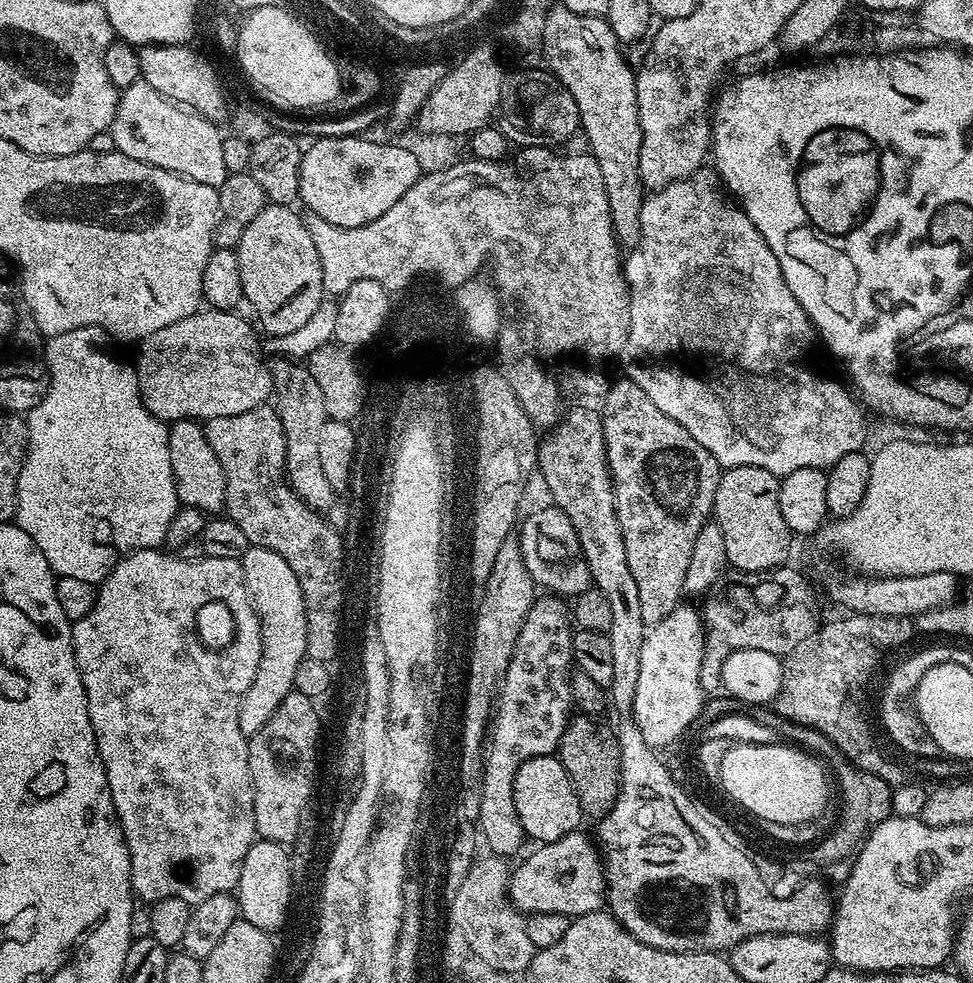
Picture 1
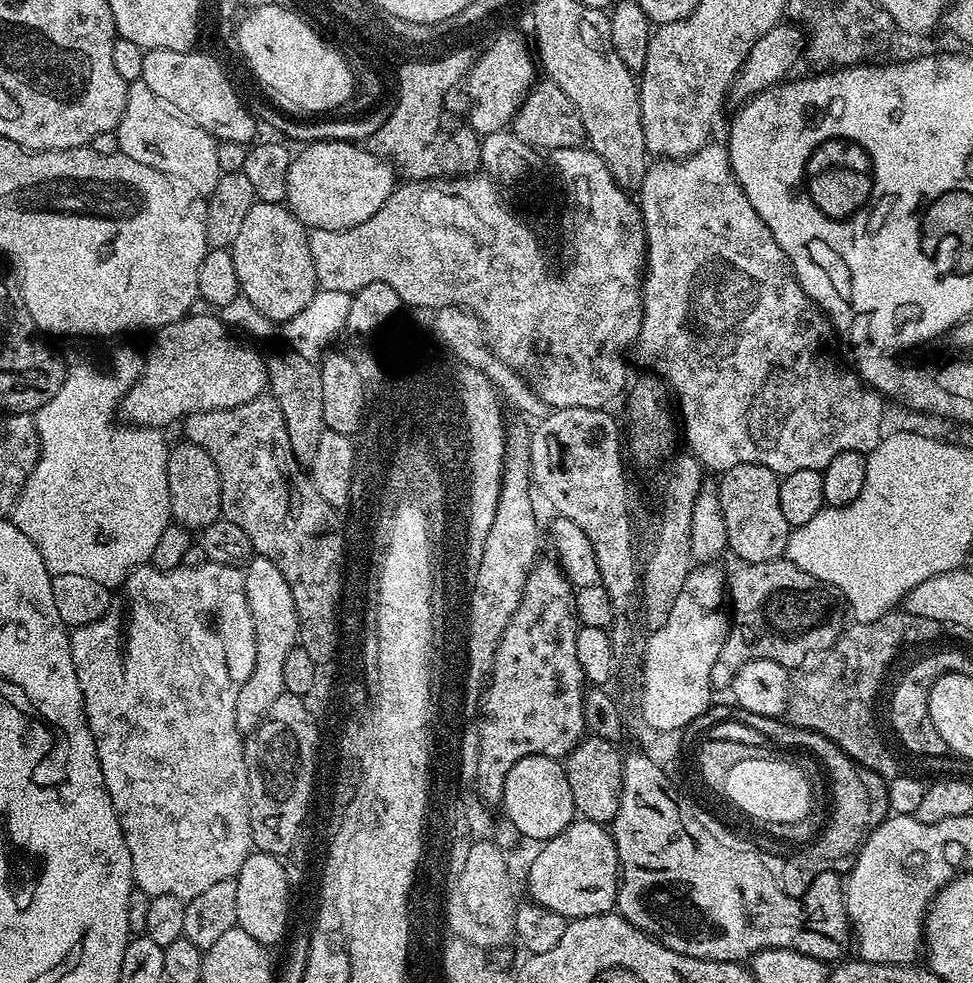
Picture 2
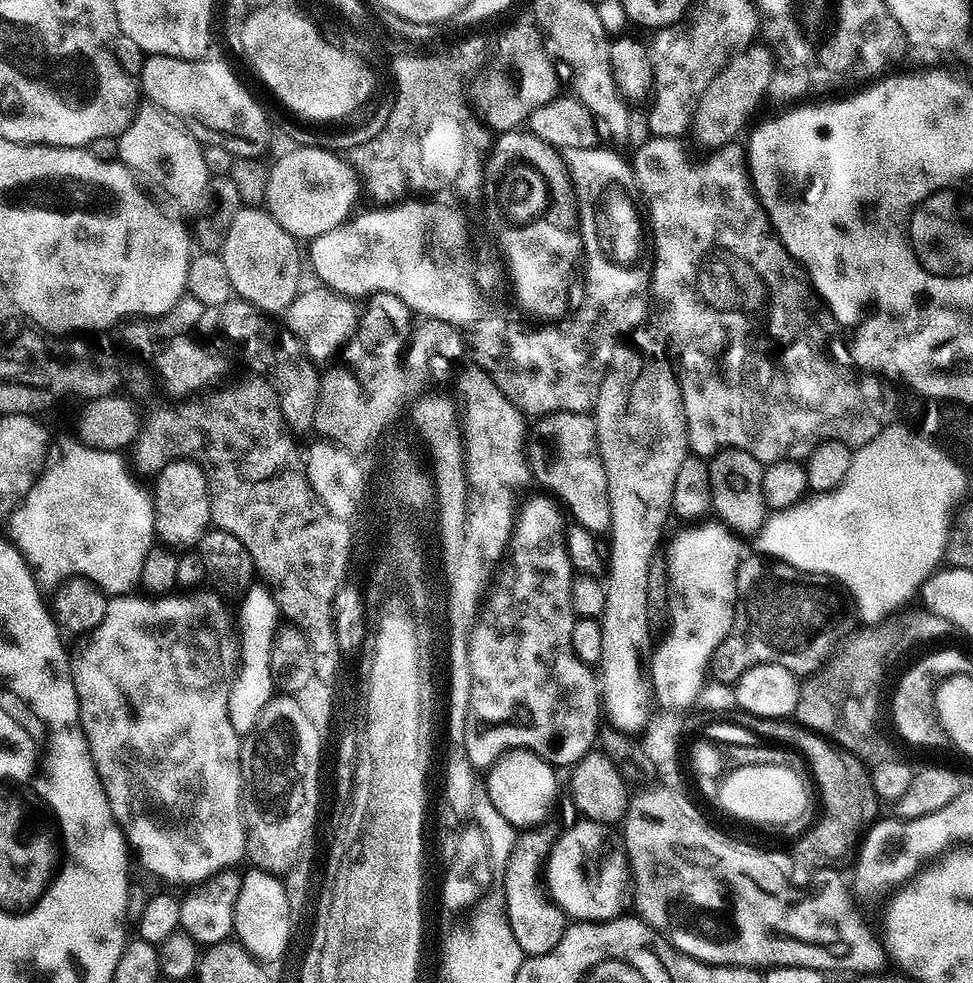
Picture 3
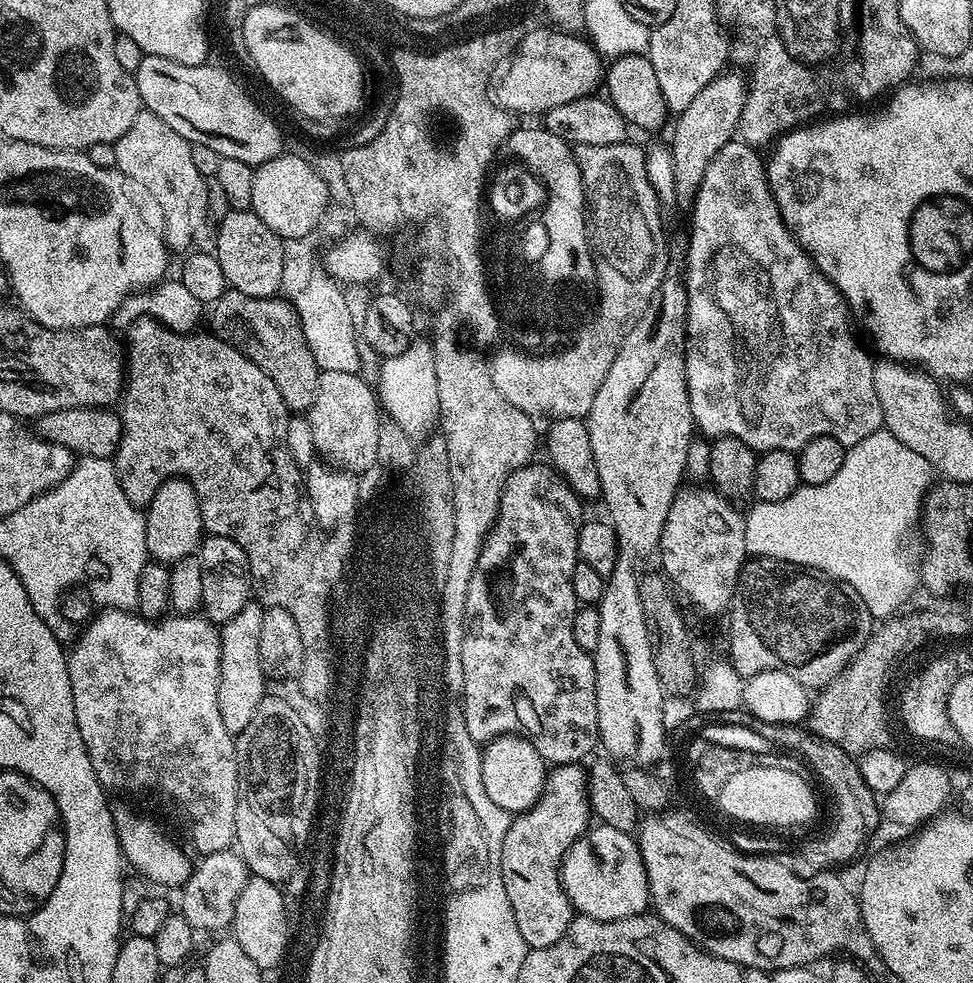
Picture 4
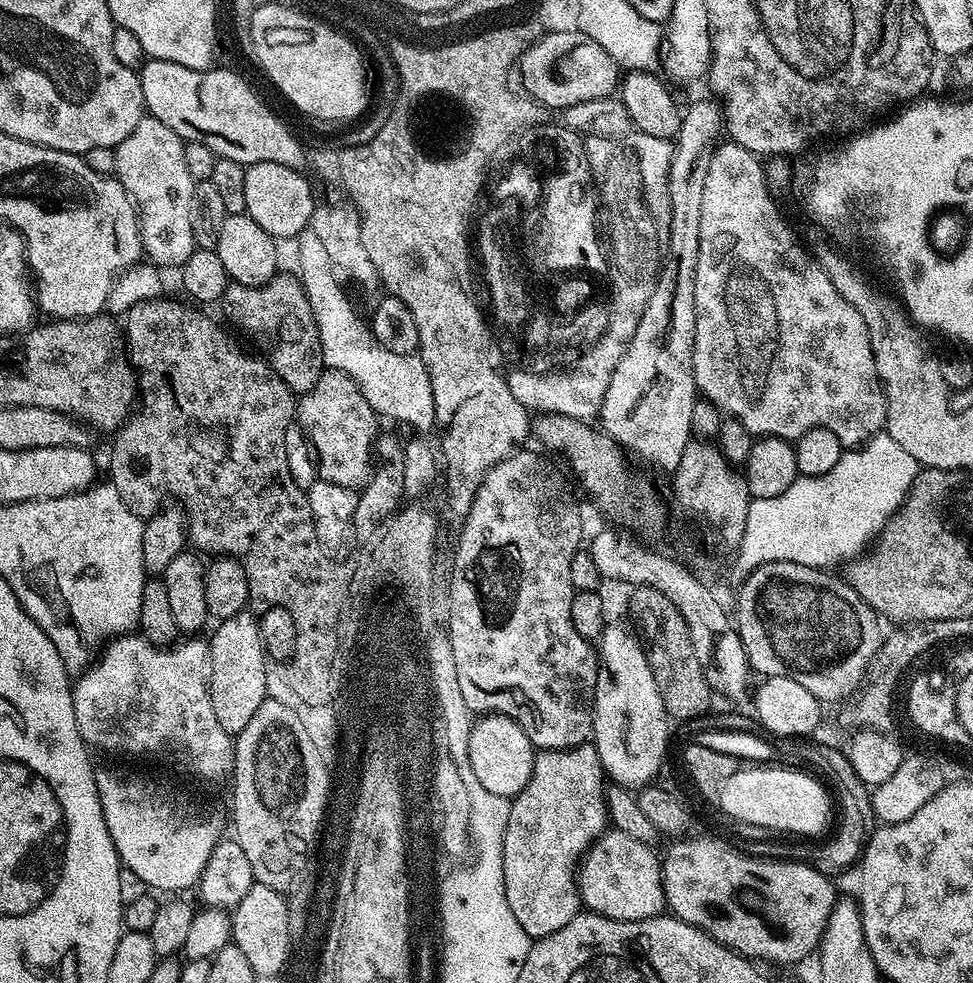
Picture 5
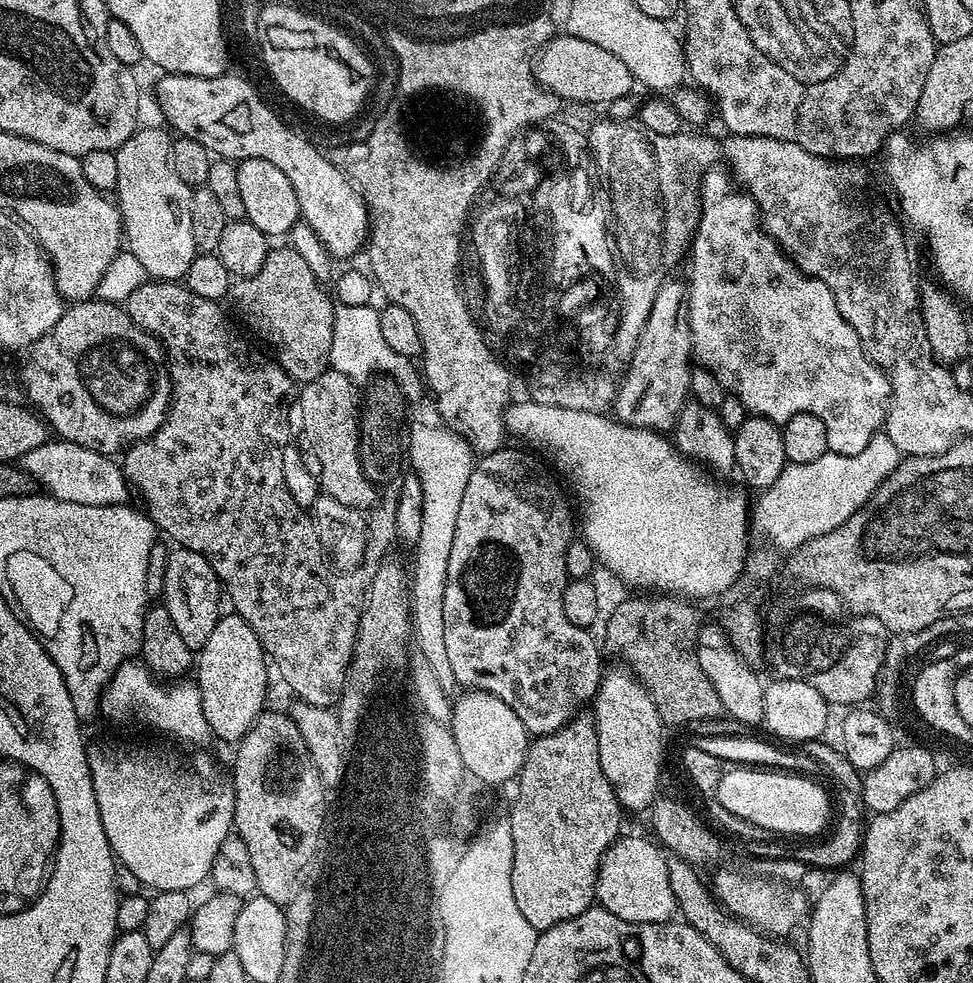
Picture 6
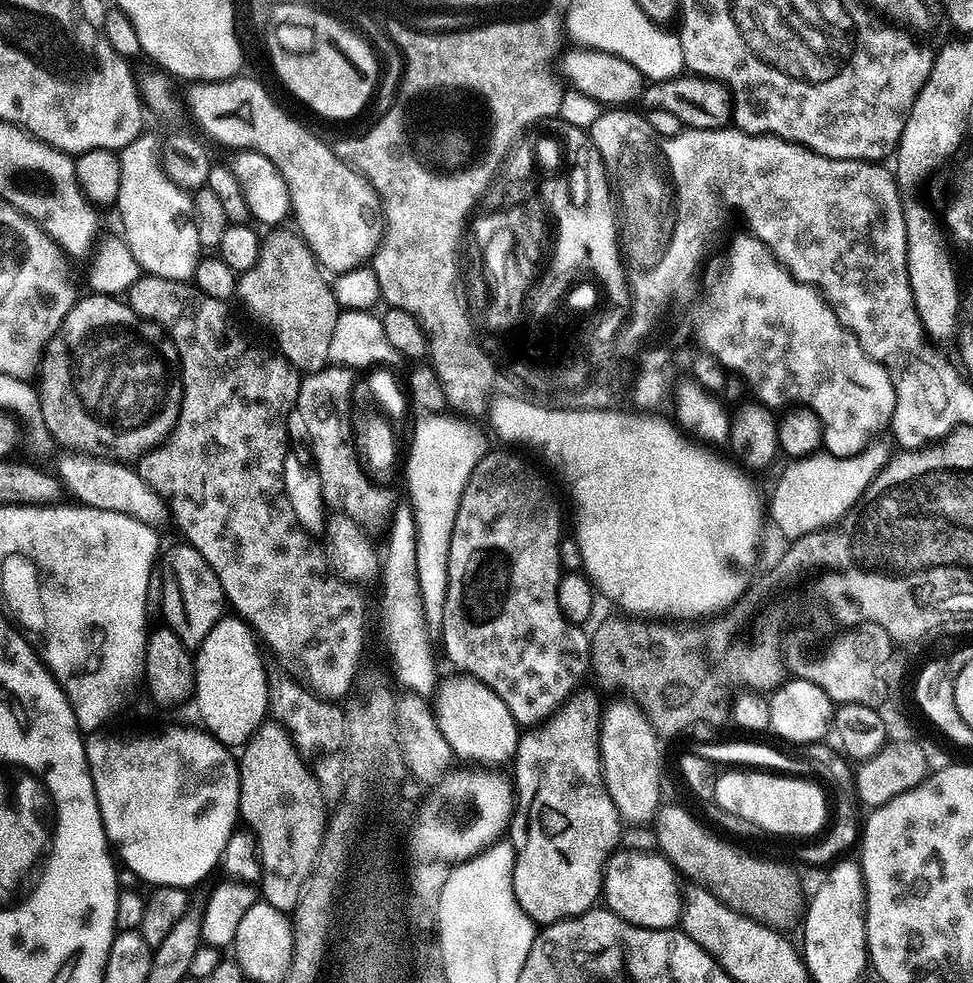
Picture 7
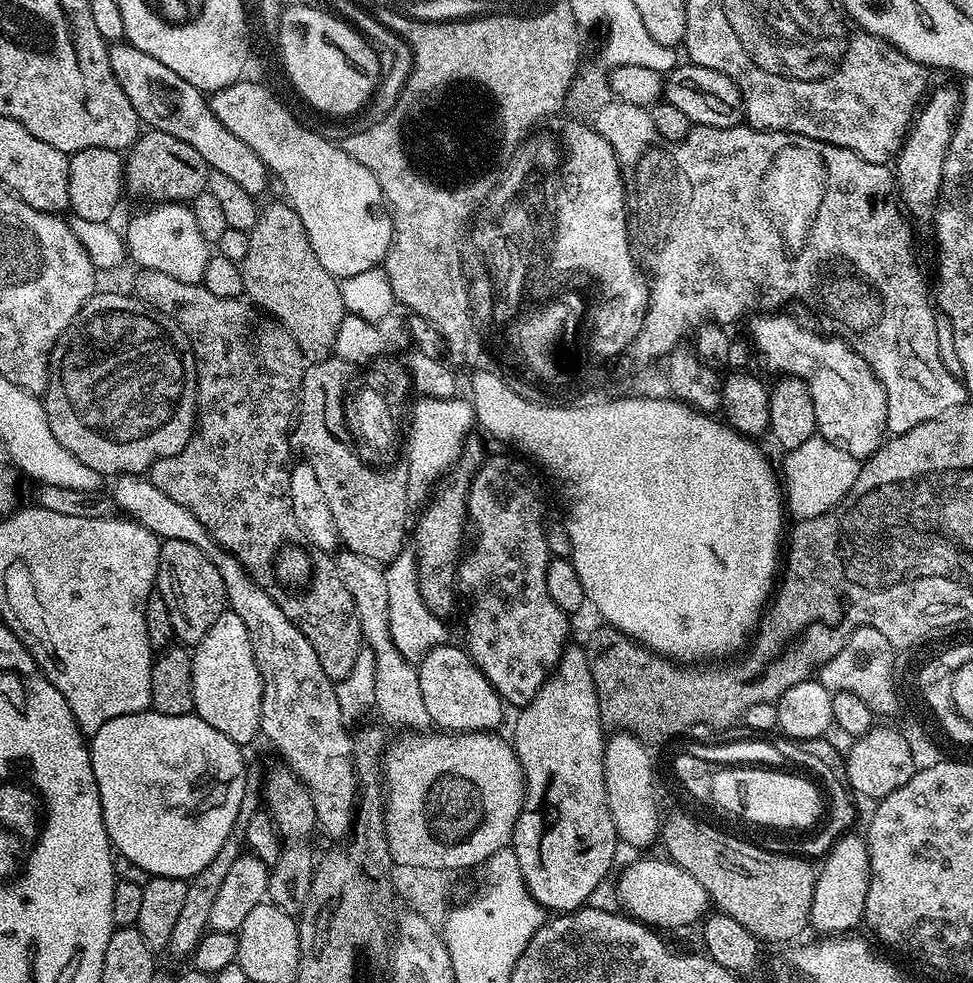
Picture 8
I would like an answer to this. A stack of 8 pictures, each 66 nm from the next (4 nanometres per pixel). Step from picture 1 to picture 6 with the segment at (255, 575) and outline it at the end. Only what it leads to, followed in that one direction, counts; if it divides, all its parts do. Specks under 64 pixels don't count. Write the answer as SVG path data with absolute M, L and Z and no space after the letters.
M235 614L221 615L214 630L210 630L210 638L199 649L194 682L200 687L209 733L229 746L235 745L265 711L268 699L266 653L258 634L254 634L243 618Z

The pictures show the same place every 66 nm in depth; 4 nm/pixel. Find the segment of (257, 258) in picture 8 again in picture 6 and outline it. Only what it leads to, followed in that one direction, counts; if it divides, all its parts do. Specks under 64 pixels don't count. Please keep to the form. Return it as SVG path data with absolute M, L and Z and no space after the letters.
M291 246L273 247L261 269L233 283L230 300L240 307L242 315L256 332L268 336L276 347L274 359L294 382L310 383L329 371L334 300L324 293L325 285L310 270L306 259Z

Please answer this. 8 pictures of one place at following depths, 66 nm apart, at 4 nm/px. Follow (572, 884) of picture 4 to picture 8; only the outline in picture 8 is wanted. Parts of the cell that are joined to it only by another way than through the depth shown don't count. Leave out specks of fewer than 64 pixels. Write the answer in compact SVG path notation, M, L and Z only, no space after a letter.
M667 858L661 860L640 860L637 864L632 864L624 872L624 877L618 883L618 896L625 904L627 915L647 924L656 930L665 930L664 928L688 928L691 924L699 925L701 921L709 915L710 901L706 890L695 880L686 874L677 864L672 863Z

